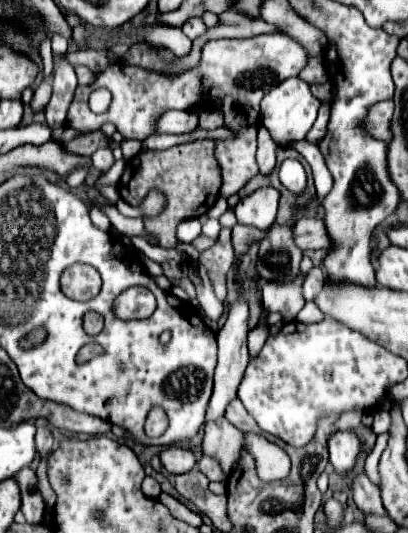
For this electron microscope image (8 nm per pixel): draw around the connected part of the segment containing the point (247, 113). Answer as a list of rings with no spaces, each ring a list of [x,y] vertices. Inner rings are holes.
[[[281,32],[259,34],[241,40],[209,40],[201,50],[197,66],[185,70],[179,76],[147,72],[127,62],[115,62],[95,76],[91,86],[77,86],[75,98],[67,110],[67,126],[79,134],[99,130],[105,122],[113,122],[125,138],[147,138],[155,132],[159,116],[169,110],[191,110],[191,108],[213,108],[221,112],[223,126],[233,132],[231,138],[215,140],[215,156],[221,166],[221,196],[229,198],[237,194],[255,174],[255,150],[259,130],[259,102],[265,90],[281,84],[283,80],[297,76],[307,64],[307,50]],[[97,88],[107,88],[113,94],[111,108],[105,114],[93,114],[89,110],[89,94]]]

